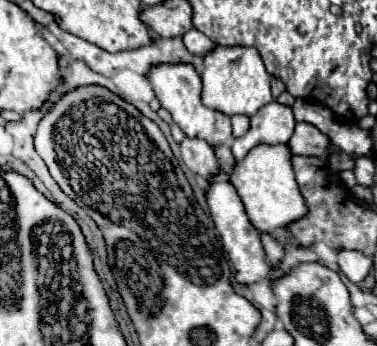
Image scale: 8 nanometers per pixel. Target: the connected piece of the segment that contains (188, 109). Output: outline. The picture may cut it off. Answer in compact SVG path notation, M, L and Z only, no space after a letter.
M156 63L148 69L146 73L148 83L152 85L158 101L162 103L164 109L168 109L174 117L174 123L188 135L188 137L200 137L208 141L210 145L216 143L228 143L232 139L232 127L230 127L230 117L222 115L222 111L214 111L200 101L200 91L202 91L202 81L200 75L196 73L194 65L190 63Z

